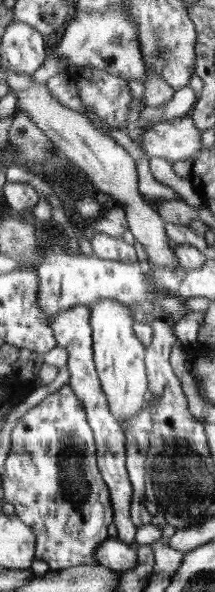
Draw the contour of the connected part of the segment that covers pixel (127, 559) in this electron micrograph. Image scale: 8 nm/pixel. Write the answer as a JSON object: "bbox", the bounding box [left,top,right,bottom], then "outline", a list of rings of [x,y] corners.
{"bbox":[96,538,139,570],"outline":[[[115,538],[100,543],[96,549],[96,558],[99,564],[113,570],[131,569],[139,561],[138,550]]]}

